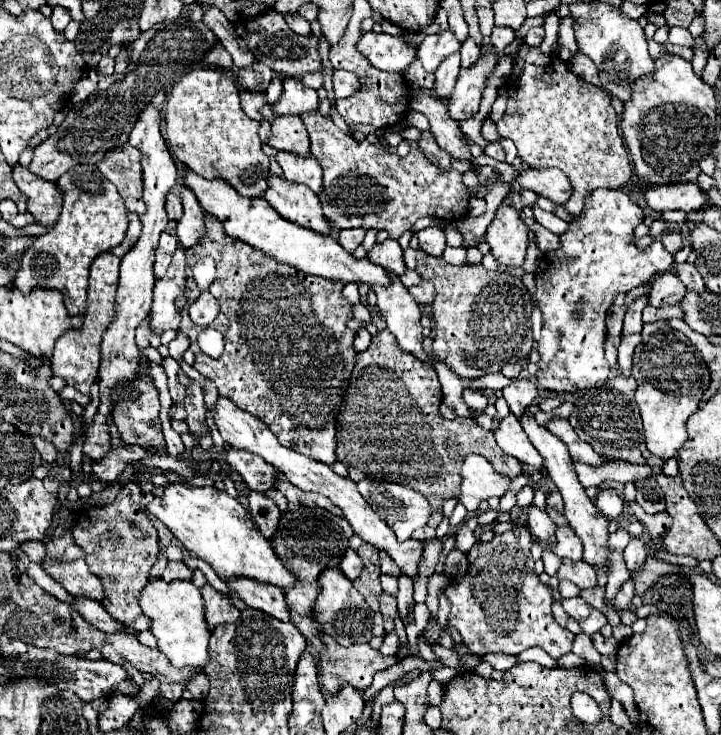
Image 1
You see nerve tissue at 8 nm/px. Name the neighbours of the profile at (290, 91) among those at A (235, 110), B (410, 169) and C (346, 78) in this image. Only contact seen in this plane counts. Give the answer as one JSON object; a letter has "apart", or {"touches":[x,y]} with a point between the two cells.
{"A":"apart","B":{"touches":[309,112]},"C":"apart"}

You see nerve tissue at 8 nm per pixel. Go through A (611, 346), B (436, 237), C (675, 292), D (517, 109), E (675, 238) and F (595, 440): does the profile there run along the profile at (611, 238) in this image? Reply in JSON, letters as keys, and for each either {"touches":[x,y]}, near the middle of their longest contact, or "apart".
{"A":{"touches":[605,355]},"B":"apart","C":{"touches":[659,273]},"D":{"touches":[593,191]},"E":{"touches":[665,248]},"F":{"touches":[599,383]}}

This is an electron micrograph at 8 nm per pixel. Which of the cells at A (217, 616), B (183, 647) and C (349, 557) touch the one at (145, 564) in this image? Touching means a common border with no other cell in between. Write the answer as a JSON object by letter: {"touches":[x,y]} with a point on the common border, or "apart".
{"A":"apart","B":{"touches":[140,606]},"C":"apart"}

